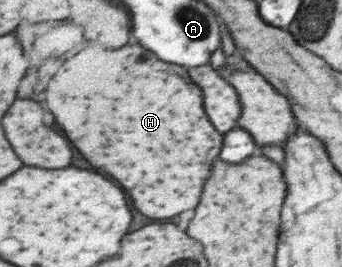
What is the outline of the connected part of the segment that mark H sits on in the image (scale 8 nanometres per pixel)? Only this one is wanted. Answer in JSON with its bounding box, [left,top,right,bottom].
[45,44,223,218]

